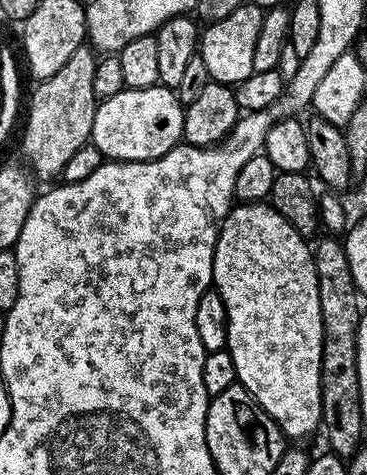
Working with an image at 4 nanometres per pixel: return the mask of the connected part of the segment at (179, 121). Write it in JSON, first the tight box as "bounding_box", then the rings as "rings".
{"bounding_box":[91,85,183,162],"rings":[[[155,85],[151,88],[120,90],[115,96],[98,101],[91,143],[106,159],[119,162],[146,162],[163,156],[183,138],[183,105],[170,87]]]}

